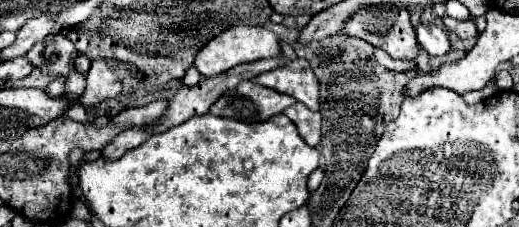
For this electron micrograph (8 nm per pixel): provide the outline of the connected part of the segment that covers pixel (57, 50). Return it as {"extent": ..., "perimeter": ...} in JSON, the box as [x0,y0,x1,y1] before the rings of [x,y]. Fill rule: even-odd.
{"extent":[29,34,77,74],"perimeter":[[[63,34],[43,38],[29,50],[29,60],[45,74],[67,74],[73,68],[77,50]]]}

